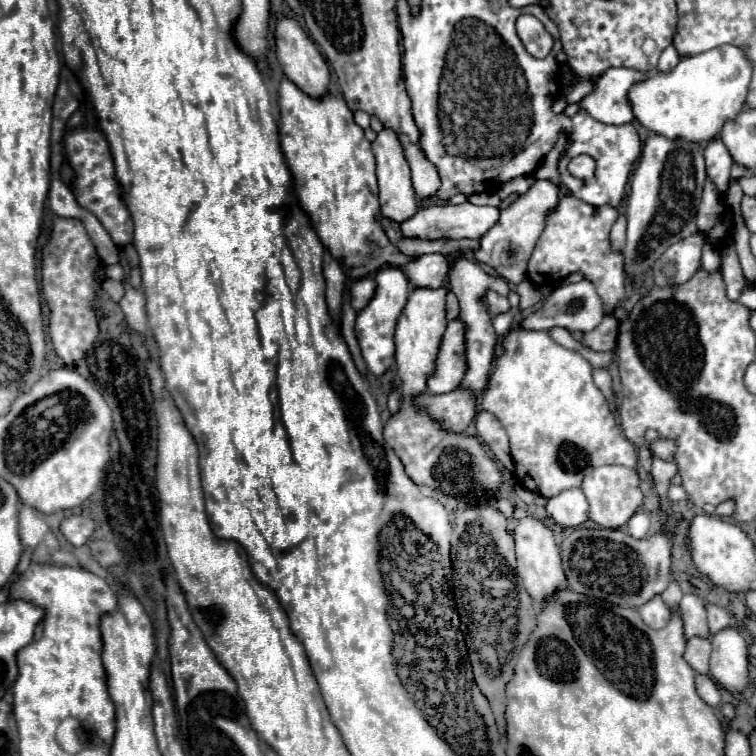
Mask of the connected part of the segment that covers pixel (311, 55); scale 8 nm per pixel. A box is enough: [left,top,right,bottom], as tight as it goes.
[276,17,330,99]

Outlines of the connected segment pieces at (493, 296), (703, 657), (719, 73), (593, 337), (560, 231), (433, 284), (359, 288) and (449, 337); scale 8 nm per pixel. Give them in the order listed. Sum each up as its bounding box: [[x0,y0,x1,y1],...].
[[484,291,510,315],[684,637,710,673],[630,45,752,143],[582,317,618,351],[528,195,624,309],[404,253,450,289],[350,277,376,311],[428,319,468,393]]

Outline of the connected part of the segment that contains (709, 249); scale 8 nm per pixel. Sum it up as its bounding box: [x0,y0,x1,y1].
[702,245,720,271]

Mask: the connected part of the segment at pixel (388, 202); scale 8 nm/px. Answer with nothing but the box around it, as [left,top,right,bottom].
[372,129,418,223]

